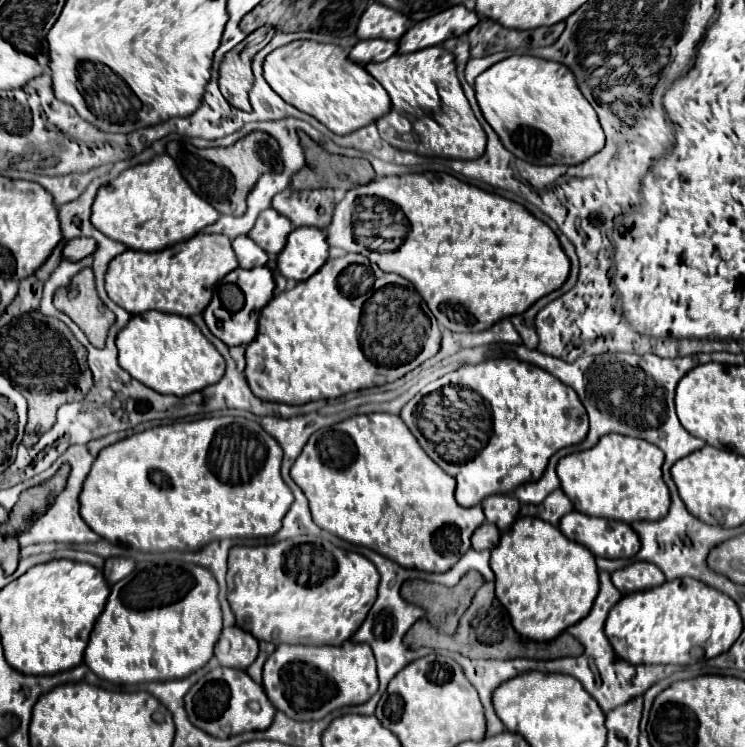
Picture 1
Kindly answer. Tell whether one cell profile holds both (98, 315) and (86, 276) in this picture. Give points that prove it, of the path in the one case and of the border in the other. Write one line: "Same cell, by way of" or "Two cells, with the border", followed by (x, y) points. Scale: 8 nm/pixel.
Same cell, by way of (89, 296)

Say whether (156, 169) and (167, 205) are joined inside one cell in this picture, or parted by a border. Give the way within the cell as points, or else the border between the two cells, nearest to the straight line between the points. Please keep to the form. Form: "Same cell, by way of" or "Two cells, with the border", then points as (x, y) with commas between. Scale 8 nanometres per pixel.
Same cell, by way of (155, 188)

